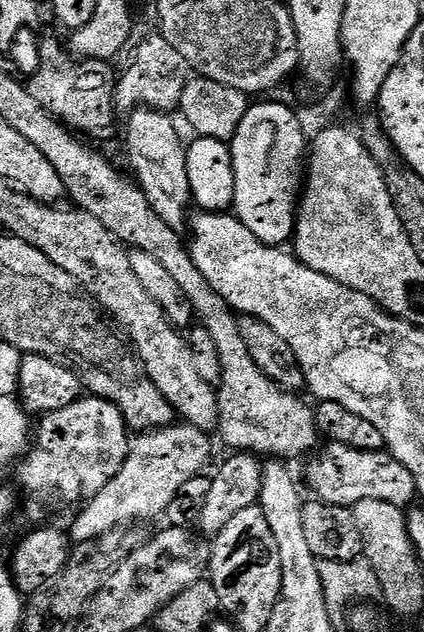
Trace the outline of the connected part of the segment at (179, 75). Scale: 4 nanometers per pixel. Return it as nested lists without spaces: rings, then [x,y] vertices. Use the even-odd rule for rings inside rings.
[[[154,33],[139,45],[130,68],[123,75],[121,72],[118,88],[114,90],[114,110],[118,113],[131,113],[139,109],[177,112],[182,105],[184,89],[190,84],[191,78],[192,68],[186,58],[173,45],[168,45],[160,33]]]

